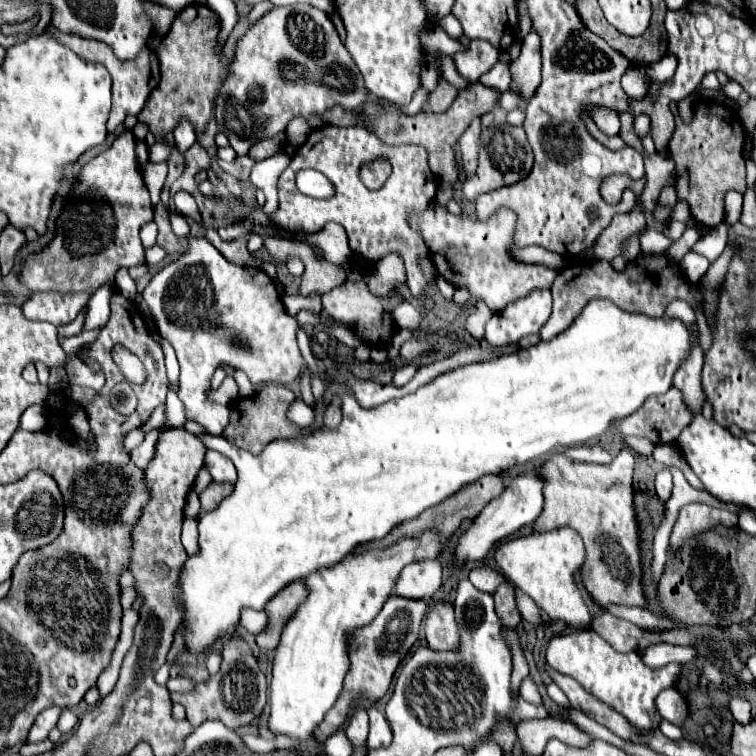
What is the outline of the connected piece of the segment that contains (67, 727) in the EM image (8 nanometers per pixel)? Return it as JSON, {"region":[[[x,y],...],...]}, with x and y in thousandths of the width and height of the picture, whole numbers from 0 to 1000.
{"region":[[[83,938],[83,946],[81,946],[81,951],[78,951],[75,956],[75,963],[82,971],[91,970],[97,966],[99,959],[102,958],[102,948],[91,940],[91,938]]]}

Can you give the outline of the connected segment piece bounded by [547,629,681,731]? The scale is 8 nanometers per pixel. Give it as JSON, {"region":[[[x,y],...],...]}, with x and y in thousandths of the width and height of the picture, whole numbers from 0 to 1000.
{"region":[[[774,832],[750,840],[731,843],[724,856],[724,877],[737,890],[758,896],[774,914],[811,935],[816,943],[827,946],[832,956],[848,962],[848,967],[869,964],[874,946],[866,938],[866,922],[890,906],[901,880],[888,877],[874,885],[858,885],[843,864],[816,864],[792,837]]]}

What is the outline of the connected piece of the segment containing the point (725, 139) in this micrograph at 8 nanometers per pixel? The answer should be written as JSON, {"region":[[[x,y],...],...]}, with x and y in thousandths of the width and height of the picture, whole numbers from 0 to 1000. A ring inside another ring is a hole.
{"region":[[[922,131],[917,139],[917,157],[906,163],[898,155],[896,139],[888,139],[888,147],[896,157],[896,173],[885,187],[885,205],[893,210],[893,250],[896,266],[909,266],[917,292],[930,303],[943,303],[959,290],[956,263],[962,253],[978,250],[985,253],[985,210],[983,210],[983,192],[985,192],[985,173],[978,160],[978,152],[956,139],[954,134],[943,131]],[[914,242],[927,242],[925,255],[917,250]]]}

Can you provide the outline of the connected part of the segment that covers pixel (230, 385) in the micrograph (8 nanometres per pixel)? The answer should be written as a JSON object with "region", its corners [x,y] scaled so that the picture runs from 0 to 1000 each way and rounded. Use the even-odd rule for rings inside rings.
{"region":[[[294,483],[292,485],[300,492],[300,499],[292,507],[290,515],[276,517],[276,528],[282,533],[290,533],[290,536],[306,536],[313,528],[313,517],[316,517],[313,507],[311,507],[311,501],[308,500],[310,488],[308,485],[303,485],[303,483]]]}

